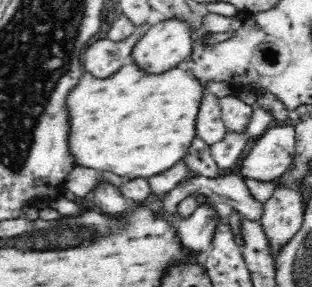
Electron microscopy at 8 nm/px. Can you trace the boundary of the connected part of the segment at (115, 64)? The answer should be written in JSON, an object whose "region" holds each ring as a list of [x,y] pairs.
{"region":[[[143,24],[143,26],[135,28],[134,34],[121,43],[103,39],[85,46],[81,58],[82,68],[97,78],[107,78],[121,66],[131,63],[131,48],[151,26],[153,24]]]}

